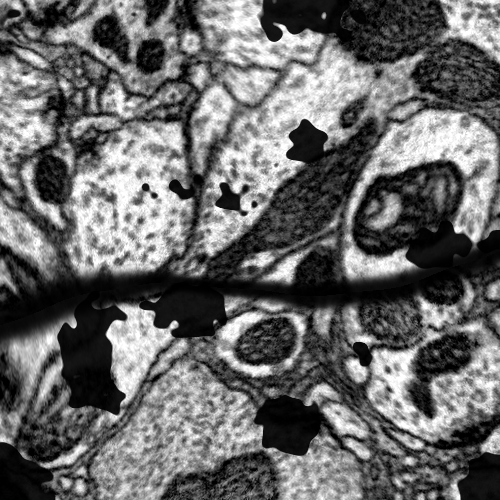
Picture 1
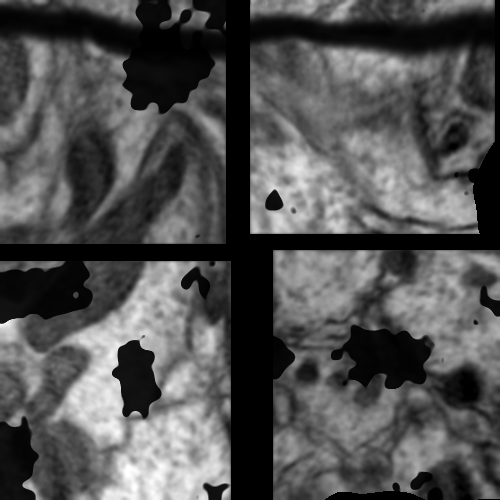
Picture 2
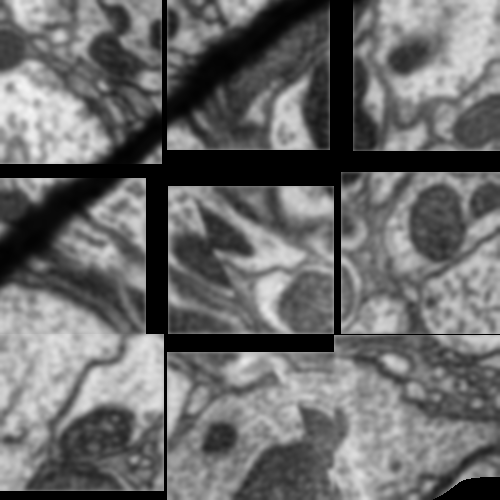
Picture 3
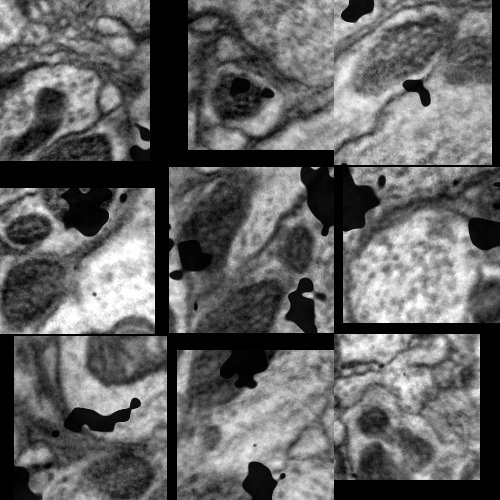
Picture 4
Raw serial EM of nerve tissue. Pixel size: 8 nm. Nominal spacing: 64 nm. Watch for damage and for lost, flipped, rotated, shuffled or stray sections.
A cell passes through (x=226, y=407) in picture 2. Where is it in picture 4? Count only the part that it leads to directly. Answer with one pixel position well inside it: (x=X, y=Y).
(x=334, y=434)

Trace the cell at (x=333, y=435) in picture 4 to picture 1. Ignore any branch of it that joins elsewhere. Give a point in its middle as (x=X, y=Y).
(x=214, y=109)

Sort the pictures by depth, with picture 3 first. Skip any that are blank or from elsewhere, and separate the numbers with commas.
3, 2, 1, 4

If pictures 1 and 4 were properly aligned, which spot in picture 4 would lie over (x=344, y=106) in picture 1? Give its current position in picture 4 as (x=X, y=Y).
(x=220, y=443)

